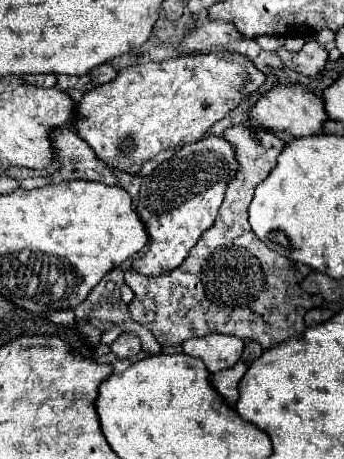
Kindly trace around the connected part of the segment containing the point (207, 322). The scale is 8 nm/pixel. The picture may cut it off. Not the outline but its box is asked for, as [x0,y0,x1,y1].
[124,125,322,349]

